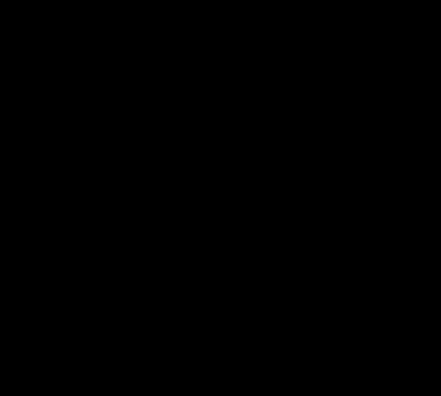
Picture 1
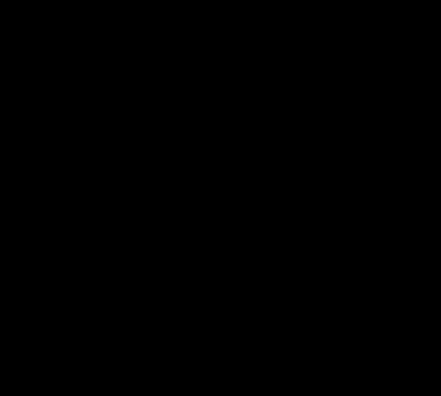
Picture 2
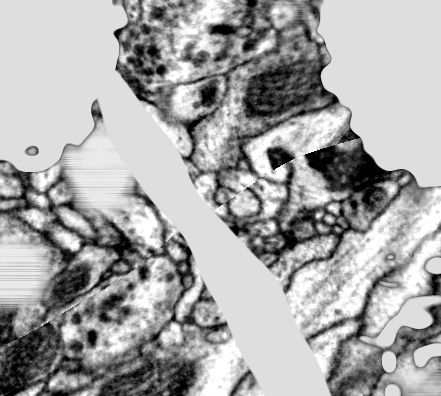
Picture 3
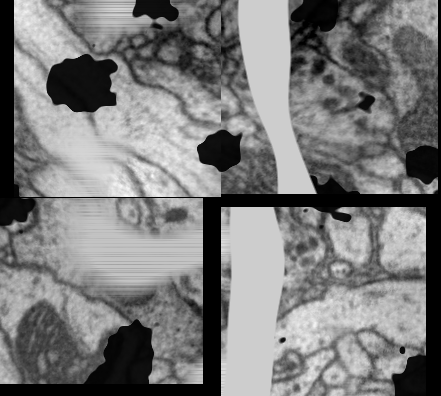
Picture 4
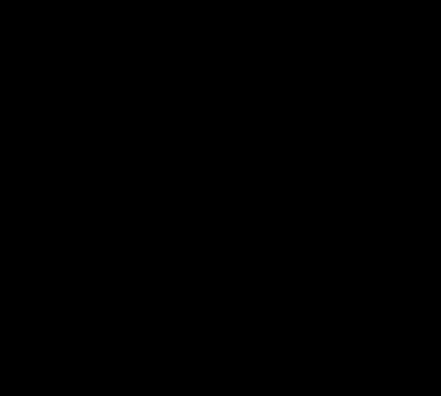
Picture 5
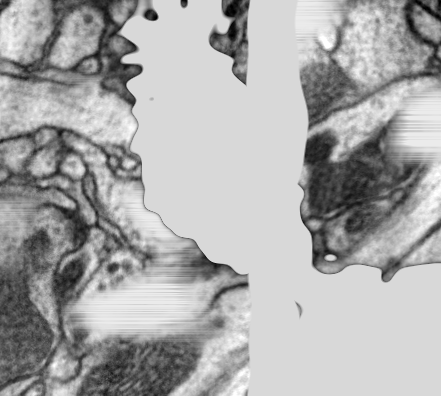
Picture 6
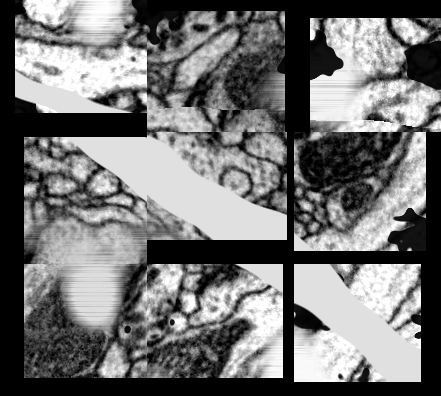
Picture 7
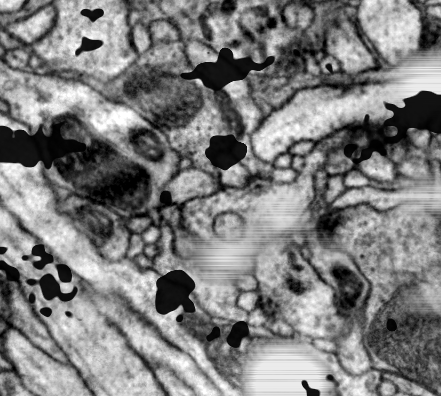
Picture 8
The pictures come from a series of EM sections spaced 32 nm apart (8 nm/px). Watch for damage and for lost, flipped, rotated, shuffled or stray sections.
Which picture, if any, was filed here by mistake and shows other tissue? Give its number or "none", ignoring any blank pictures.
none

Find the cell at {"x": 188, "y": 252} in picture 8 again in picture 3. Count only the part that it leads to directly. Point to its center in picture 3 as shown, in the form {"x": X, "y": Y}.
{"x": 305, "y": 229}

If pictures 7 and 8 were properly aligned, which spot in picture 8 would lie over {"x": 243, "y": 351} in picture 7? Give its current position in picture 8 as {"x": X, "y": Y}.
{"x": 192, "y": 349}

